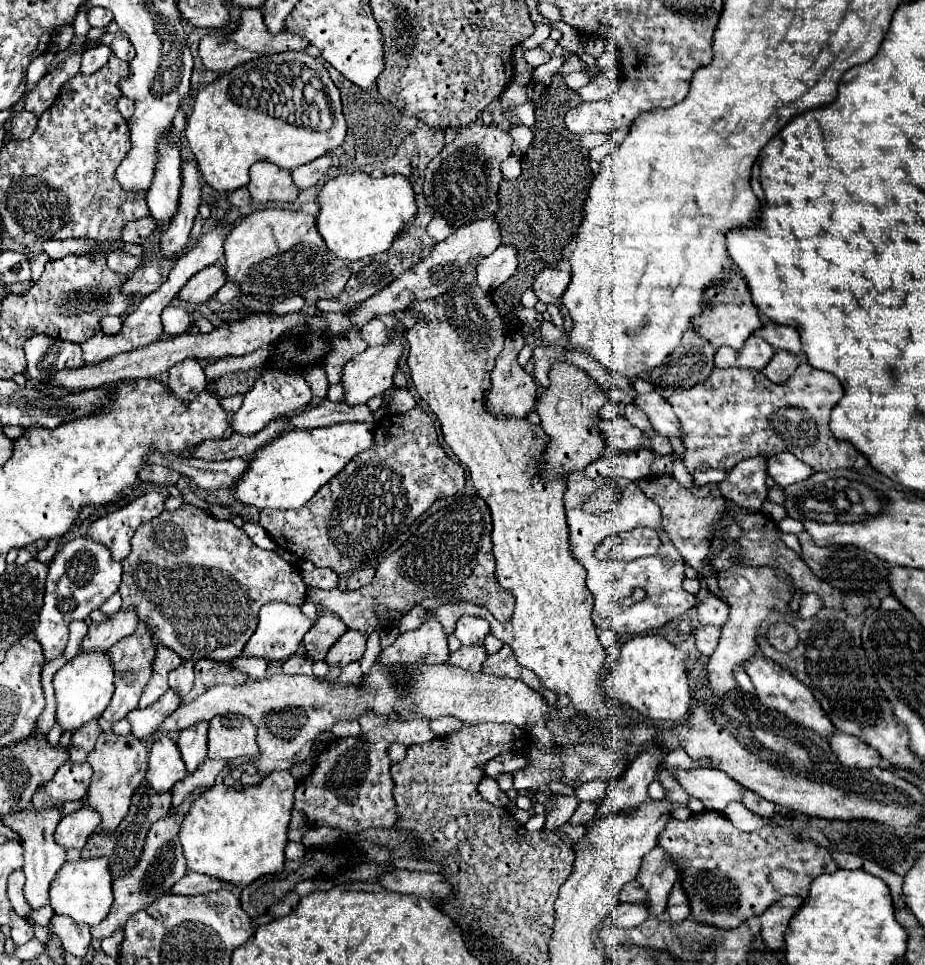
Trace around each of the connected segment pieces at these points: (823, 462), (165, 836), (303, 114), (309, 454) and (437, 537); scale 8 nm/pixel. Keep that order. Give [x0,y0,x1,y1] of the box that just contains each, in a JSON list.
[[668,363,858,471],[90,791,202,941],[184,53,346,191],[234,423,374,509],[308,495,516,633]]

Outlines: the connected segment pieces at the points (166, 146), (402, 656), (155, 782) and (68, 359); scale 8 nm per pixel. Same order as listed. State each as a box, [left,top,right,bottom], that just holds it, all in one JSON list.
[[146,135,182,237],[380,613,450,667],[146,737,186,793],[24,335,84,379]]

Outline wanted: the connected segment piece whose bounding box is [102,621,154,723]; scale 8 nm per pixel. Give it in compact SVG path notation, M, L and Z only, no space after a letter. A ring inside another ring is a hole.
M140 621L138 629L130 637L118 641L112 649L108 649L106 655L108 655L108 659L112 661L112 667L114 667L114 687L116 687L116 691L112 695L110 705L102 713L102 717L106 721L114 723L114 721L124 719L132 709L138 707L138 699L140 699L140 695L142 695L142 691L144 691L144 687L150 679L150 673L152 673L150 665L152 665L152 659L154 659L154 641L152 641L152 633L148 631L146 623Z

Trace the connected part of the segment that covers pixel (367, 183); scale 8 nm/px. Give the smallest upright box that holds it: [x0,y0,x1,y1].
[316,173,416,261]

